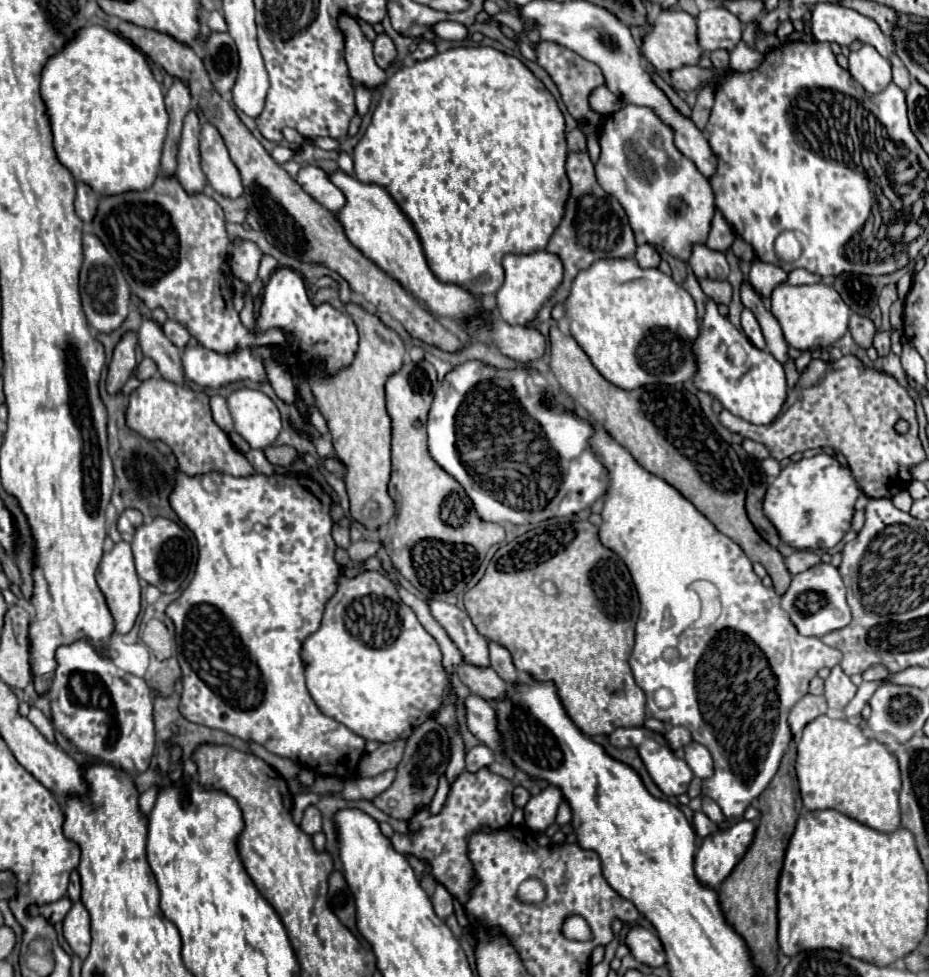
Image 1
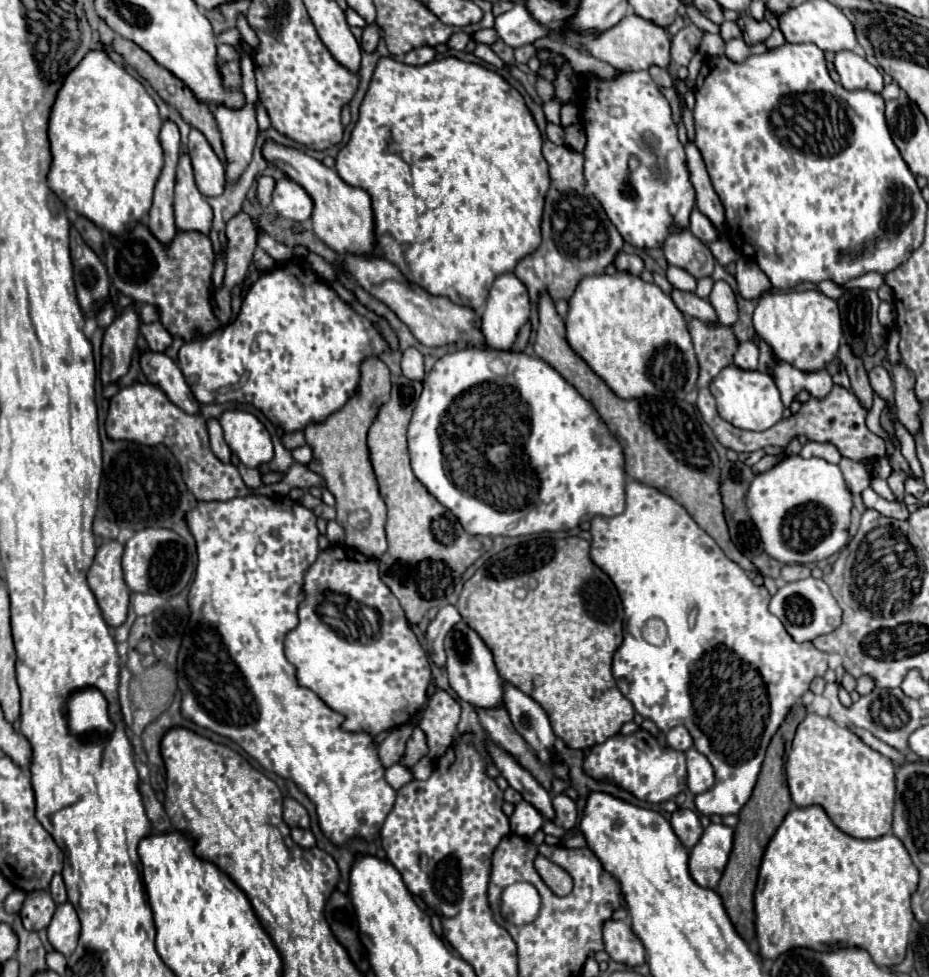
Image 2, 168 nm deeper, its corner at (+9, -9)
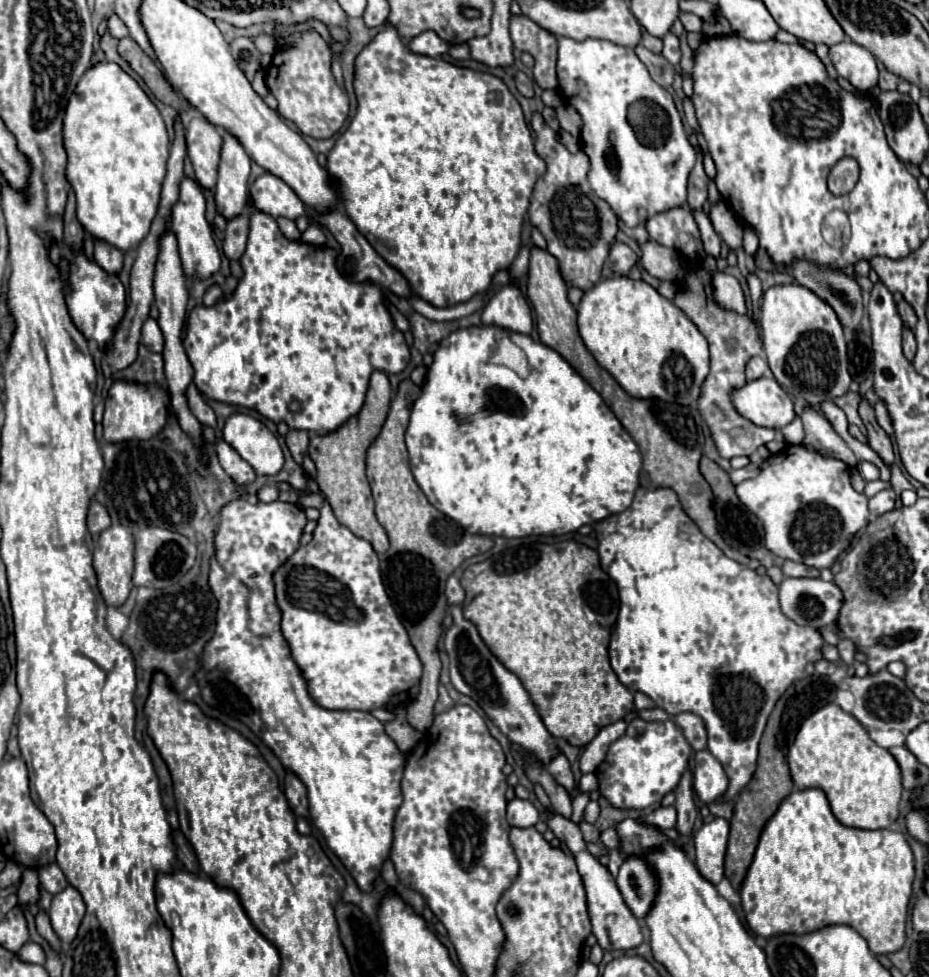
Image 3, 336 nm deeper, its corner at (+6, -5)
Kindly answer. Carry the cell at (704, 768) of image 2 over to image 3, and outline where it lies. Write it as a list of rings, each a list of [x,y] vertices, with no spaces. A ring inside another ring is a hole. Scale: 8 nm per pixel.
[[[709,750],[695,752],[693,788],[703,802],[717,800],[727,790],[727,776],[723,766],[713,758]]]

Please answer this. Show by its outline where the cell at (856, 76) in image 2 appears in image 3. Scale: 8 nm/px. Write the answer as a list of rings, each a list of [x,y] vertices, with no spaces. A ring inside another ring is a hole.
[[[843,40],[829,48],[829,58],[837,68],[839,76],[847,78],[857,90],[871,90],[879,84],[879,72],[875,64],[875,56],[855,44],[853,40]]]

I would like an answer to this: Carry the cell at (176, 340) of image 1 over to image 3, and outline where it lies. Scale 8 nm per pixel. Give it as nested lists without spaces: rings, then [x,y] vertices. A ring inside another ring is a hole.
[[[147,318],[143,324],[143,344],[151,352],[163,352],[163,346],[165,346],[163,332],[161,332],[157,320],[153,320],[153,318]]]

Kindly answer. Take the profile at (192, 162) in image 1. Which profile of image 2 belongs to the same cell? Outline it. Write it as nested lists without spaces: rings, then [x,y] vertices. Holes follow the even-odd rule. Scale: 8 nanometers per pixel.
[[[182,156],[176,168],[174,218],[178,232],[208,234],[212,226],[212,208],[194,184],[190,156]]]

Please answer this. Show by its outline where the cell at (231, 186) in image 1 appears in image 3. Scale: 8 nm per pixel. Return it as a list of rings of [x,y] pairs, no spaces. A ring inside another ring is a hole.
[[[193,118],[185,130],[189,134],[187,154],[193,162],[195,180],[203,188],[215,188],[217,184],[217,166],[219,166],[219,152],[221,152],[221,136],[219,132],[201,118]]]

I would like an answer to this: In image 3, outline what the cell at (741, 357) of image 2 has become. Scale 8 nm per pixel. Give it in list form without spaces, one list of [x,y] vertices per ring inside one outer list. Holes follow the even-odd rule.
[[[753,356],[753,358],[749,358],[749,362],[747,362],[747,366],[745,366],[747,380],[755,380],[755,378],[765,376],[767,368],[769,368],[769,366],[767,366],[767,360],[765,360],[765,358],[761,358],[761,356]]]

